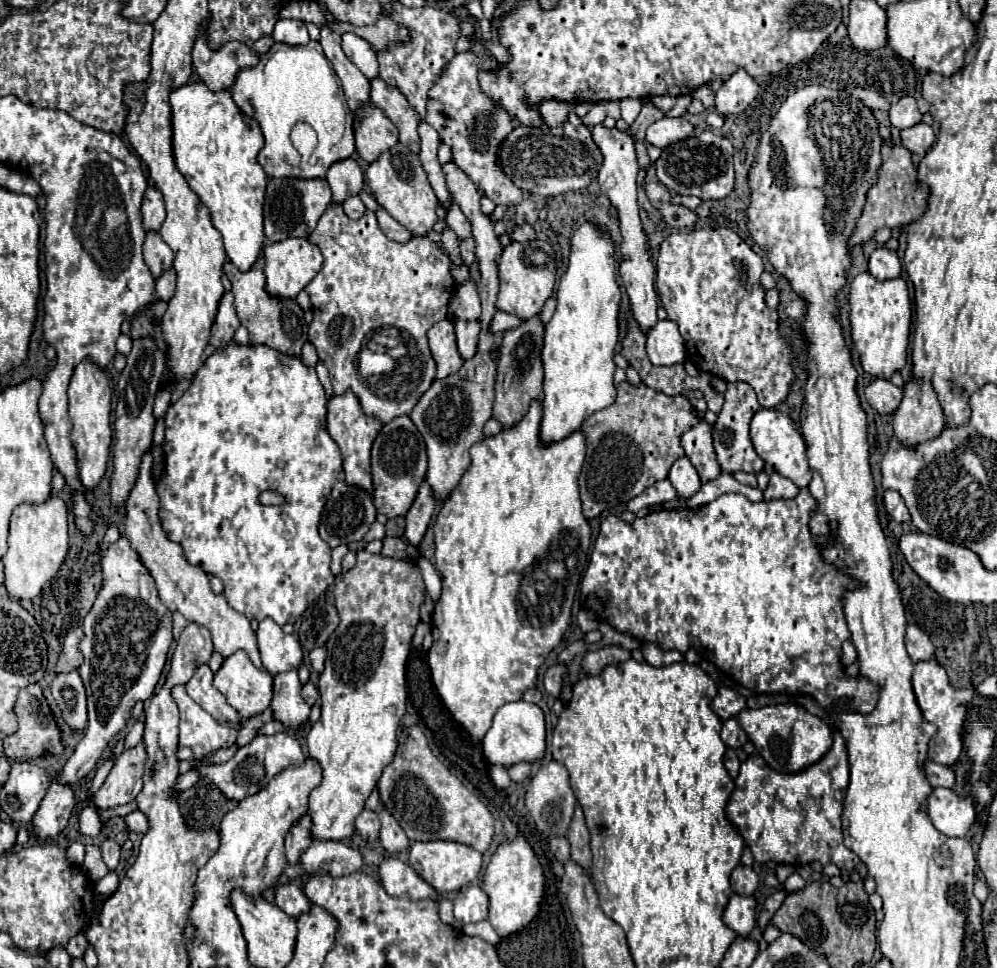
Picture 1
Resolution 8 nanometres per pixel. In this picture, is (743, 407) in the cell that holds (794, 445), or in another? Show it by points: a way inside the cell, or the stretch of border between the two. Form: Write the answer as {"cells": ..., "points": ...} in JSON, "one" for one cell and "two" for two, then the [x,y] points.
{"cells":"two","points":[[761,407],[754,414],[750,422],[750,438],[752,439],[756,454],[764,461],[766,469]]}

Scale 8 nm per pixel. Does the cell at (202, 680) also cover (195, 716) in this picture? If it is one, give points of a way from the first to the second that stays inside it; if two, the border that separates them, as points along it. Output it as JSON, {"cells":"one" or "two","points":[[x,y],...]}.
{"cells":"two","points":[[185,685],[190,698],[208,712],[212,718],[231,722],[238,730]]}

